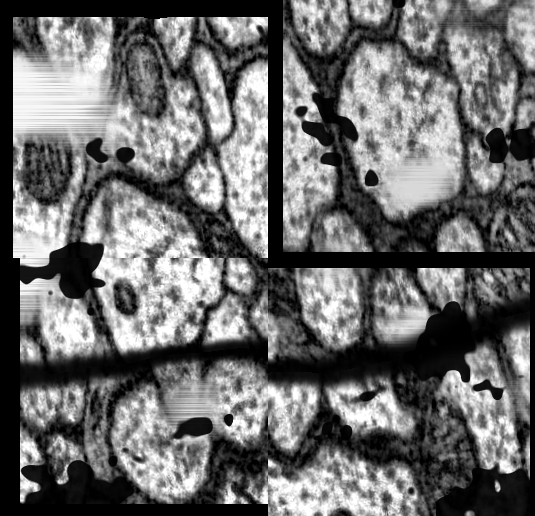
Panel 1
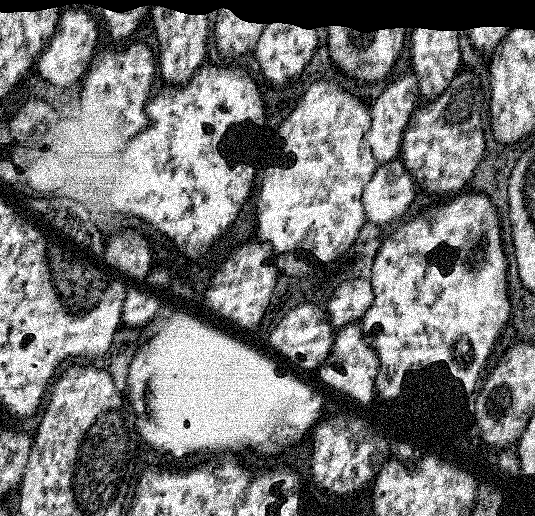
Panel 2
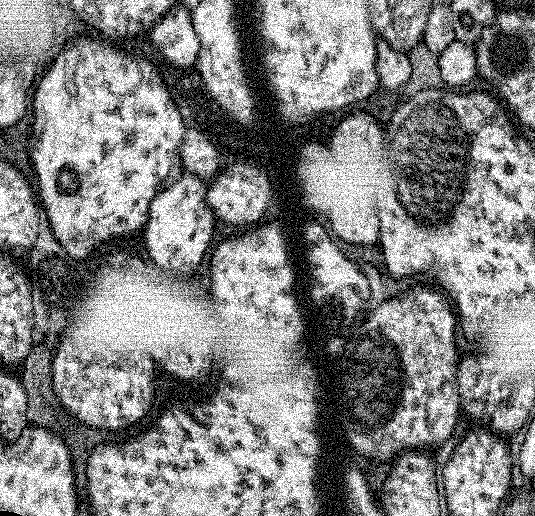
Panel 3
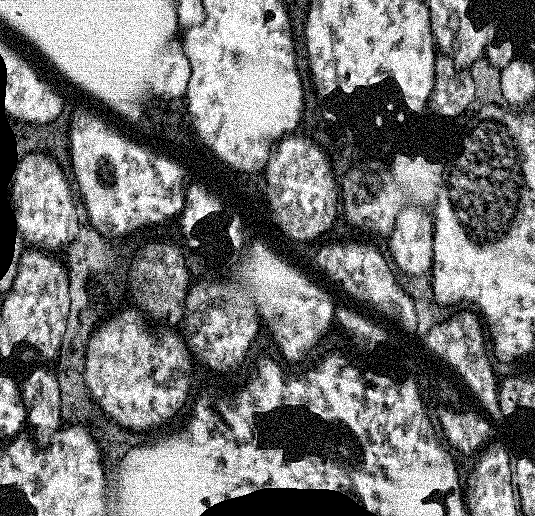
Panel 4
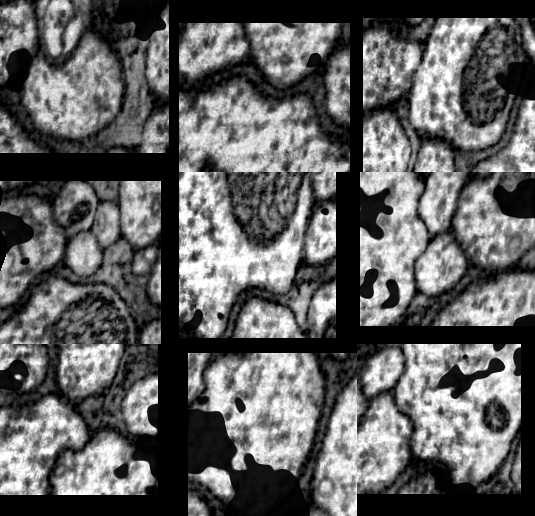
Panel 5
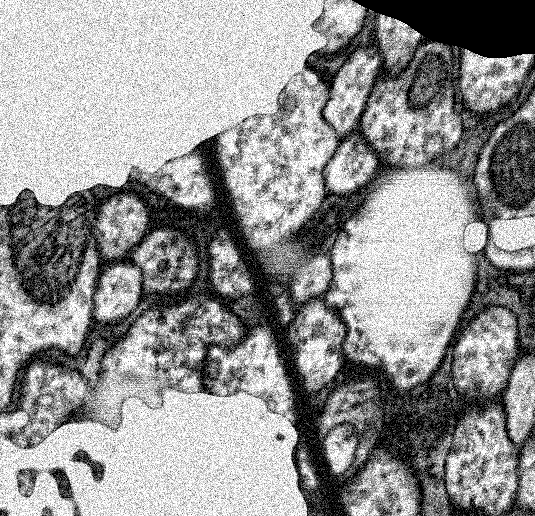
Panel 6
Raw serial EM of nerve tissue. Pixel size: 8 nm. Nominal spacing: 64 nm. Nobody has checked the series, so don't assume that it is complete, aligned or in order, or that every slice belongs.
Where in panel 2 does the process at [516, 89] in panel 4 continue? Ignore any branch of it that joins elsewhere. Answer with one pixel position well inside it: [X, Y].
[47, 175]

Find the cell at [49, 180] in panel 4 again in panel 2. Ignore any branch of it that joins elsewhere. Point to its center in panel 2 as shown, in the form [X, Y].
[511, 393]

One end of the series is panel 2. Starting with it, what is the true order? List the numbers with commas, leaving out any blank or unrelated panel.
2, 5, 6, 3, 1, 4

